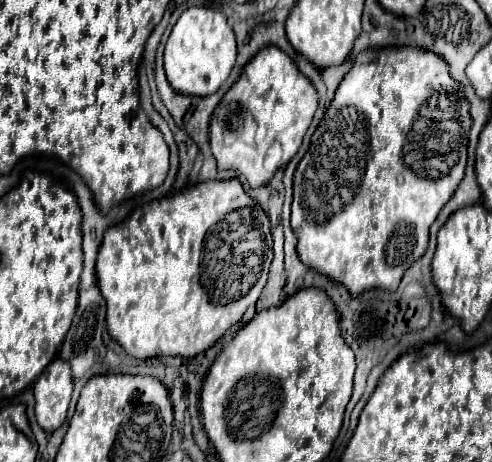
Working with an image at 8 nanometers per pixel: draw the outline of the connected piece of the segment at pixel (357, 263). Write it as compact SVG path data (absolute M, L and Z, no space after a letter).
M410 45L410 47L382 47L382 49L372 47L372 49L366 49L364 53L360 53L356 57L352 69L348 71L348 75L344 77L344 81L336 89L336 95L334 95L326 115L322 117L318 129L312 135L312 141L310 141L306 155L302 157L302 161L296 167L294 201L292 201L292 229L298 235L296 249L298 249L304 265L334 279L334 281L340 281L354 297L360 295L362 291L374 289L374 287L386 289L386 291L396 291L404 271L426 253L428 229L436 221L440 209L450 201L452 193L458 189L458 185L464 177L470 125L472 125L472 117L470 117L468 99L464 97L462 85L450 75L448 63L440 55L436 55L428 49L422 49L422 47L414 47L414 45Z

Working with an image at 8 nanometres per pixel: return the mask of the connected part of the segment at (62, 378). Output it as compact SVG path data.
M54 359L34 383L36 419L48 433L58 429L68 413L72 395L72 369L68 361Z

